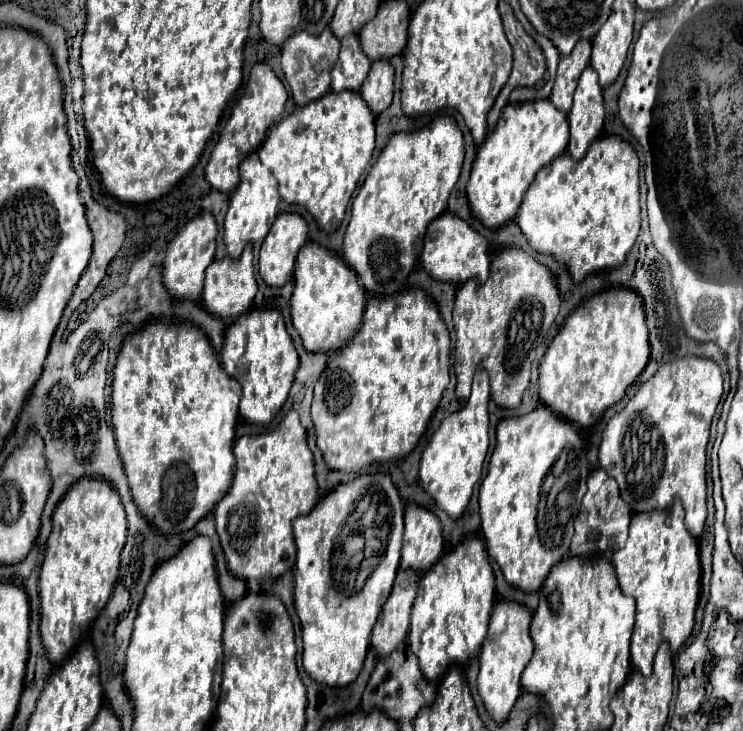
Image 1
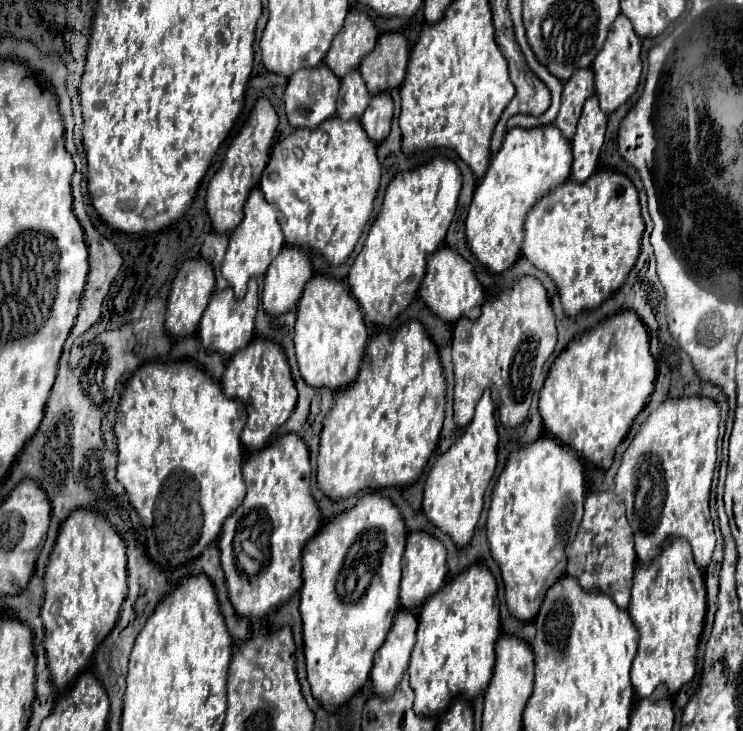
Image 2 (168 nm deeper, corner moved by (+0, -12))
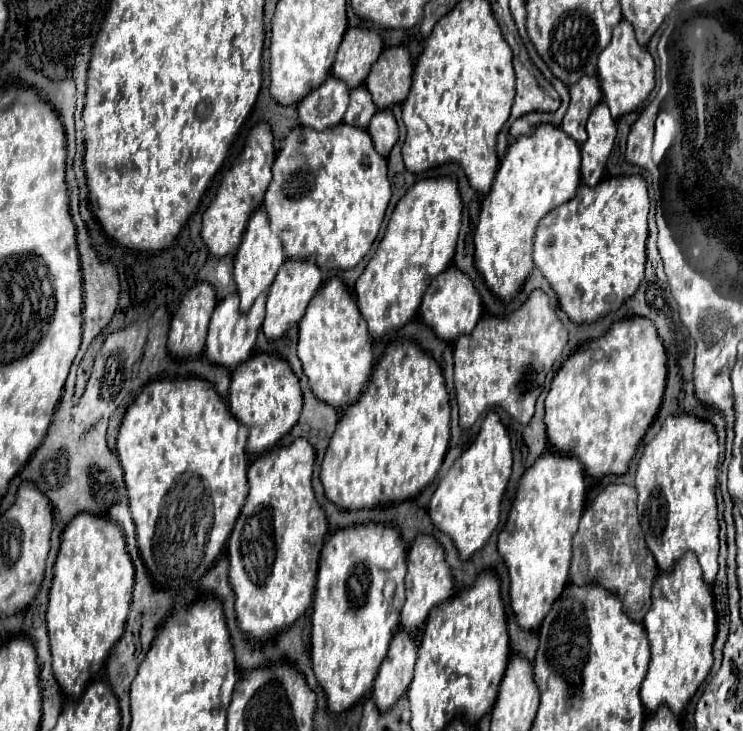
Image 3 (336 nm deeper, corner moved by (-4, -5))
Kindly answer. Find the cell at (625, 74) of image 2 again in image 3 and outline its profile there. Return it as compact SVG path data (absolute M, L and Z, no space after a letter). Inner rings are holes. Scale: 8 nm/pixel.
M623 19L615 31L611 43L601 51L599 55L599 65L597 65L597 77L605 95L605 103L611 109L613 119L617 121L621 115L627 115L635 111L653 91L655 87L655 63L653 57L647 49L643 49L635 41L633 27Z

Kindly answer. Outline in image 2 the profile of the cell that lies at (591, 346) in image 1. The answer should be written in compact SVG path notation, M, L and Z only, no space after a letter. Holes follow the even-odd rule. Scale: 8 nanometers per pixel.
M621 310L605 318L591 330L585 330L583 334L575 336L567 344L567 348L557 356L539 392L539 414L543 418L543 426L561 444L571 446L585 460L605 470L611 466L611 458L617 444L625 438L635 416L641 412L649 394L653 392L655 376L657 376L657 366L649 352L647 328L643 326L643 322L635 312Z

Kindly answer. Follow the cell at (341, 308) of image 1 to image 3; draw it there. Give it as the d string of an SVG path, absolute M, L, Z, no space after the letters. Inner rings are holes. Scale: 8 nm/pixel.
M339 277L327 281L315 295L315 301L307 307L307 313L299 323L297 355L313 395L335 409L353 405L367 387L373 371L373 347L367 323L363 321L353 295Z

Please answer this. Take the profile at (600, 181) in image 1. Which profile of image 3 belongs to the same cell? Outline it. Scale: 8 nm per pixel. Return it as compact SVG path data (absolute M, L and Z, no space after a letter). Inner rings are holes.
M619 177L597 187L581 185L577 195L553 209L537 227L533 261L559 297L573 323L593 323L633 297L645 277L649 193L643 177Z

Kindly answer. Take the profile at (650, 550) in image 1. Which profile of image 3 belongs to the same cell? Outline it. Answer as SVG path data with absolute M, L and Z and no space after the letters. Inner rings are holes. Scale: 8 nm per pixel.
M687 553L681 561L677 561L671 573L659 573L651 601L651 609L643 621L651 645L651 661L641 685L641 701L651 713L655 713L661 705L667 705L673 715L681 715L711 671L713 641L717 635L713 593L703 581L695 553Z

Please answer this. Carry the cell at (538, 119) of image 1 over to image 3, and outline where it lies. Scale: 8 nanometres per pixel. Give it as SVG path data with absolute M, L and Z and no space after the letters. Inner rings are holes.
M539 125L531 137L511 143L495 175L489 195L481 203L475 229L475 267L491 293L509 303L533 271L533 239L539 221L555 207L571 201L581 185L581 149L559 127Z

